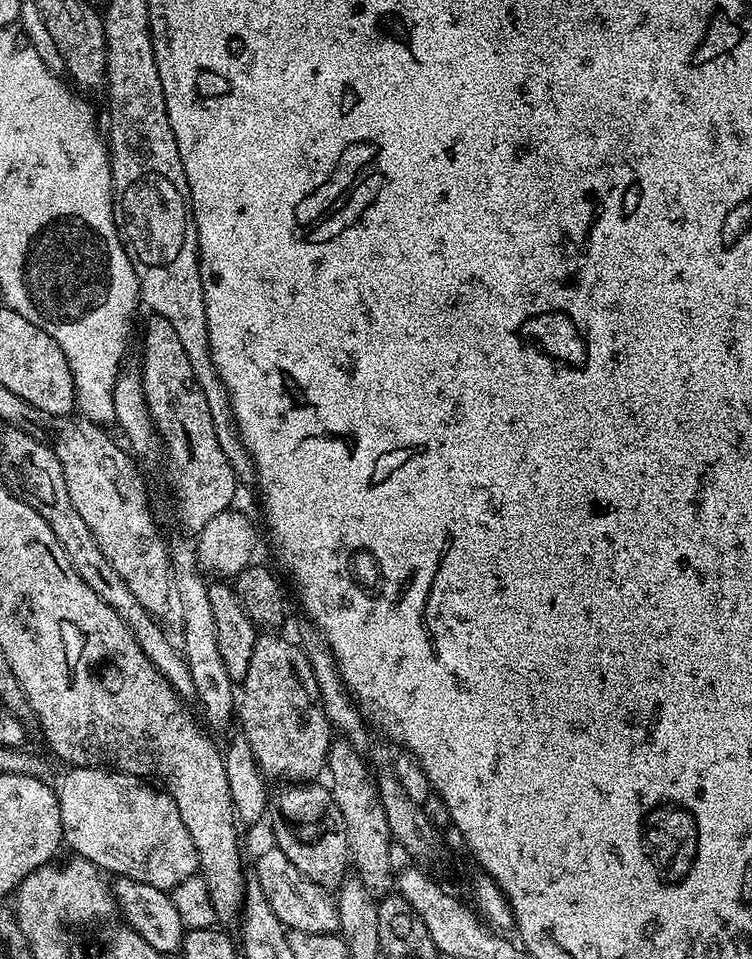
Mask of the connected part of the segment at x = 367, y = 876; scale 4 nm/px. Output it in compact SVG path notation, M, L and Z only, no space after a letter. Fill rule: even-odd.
M344 740L335 741L328 752L326 765L332 778L330 791L335 804L342 813L346 827L349 857L356 868L357 877L369 893L377 898L386 896L394 886L394 868L392 872L392 839L385 811L382 810L380 797L376 792L371 772L355 747Z

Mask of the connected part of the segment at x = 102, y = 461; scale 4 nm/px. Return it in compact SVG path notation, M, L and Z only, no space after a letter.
M68 418L61 424L64 425L56 436L54 449L75 509L82 514L110 565L114 566L145 610L153 614L166 611L168 600L170 604L174 596L170 548L167 543L164 545L156 529L156 520L148 509L144 484L132 465L133 457L123 447L120 449L104 433L107 431L101 425L91 420Z

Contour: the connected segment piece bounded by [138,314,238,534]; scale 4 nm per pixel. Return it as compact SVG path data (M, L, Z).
M155 314L149 315L147 318L149 320L144 324L144 365L139 365L138 368L140 381L144 387L144 397L146 398L146 406L152 419L152 425L155 426L166 452L168 448L168 472L172 475L172 488L176 491L176 508L180 511L180 520L186 527L191 529L191 533L196 534L200 528L206 526L206 522L209 522L210 518L213 518L214 515L221 514L222 511L233 507L234 502L232 502L232 499L236 496L236 490L238 491L238 483L234 476L234 471L232 471L225 455L222 454L221 447L218 446L213 419L210 416L209 404L206 403L206 397L202 394L202 386L198 386L198 378L194 378L194 370L190 367L190 358L186 358L186 350L183 348L181 340L179 340L178 334L174 331L174 326L170 326L170 322L166 322L166 318Z

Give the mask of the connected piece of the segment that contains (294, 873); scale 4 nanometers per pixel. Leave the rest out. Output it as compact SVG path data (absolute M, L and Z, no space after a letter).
M269 846L257 858L254 880L262 886L262 894L266 894L266 902L270 902L270 910L278 914L285 929L310 934L339 933L340 915L329 889L318 886L313 880L302 875L298 866L294 866L294 862L290 862L290 858L286 858L286 854L282 854L280 848Z

